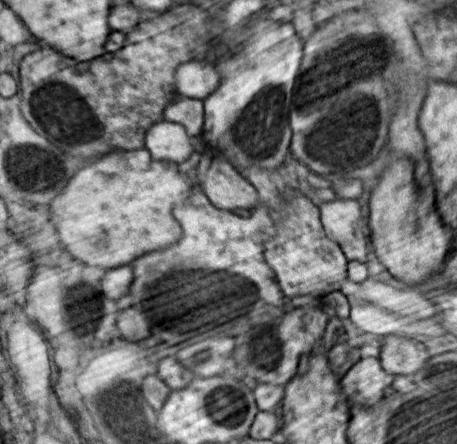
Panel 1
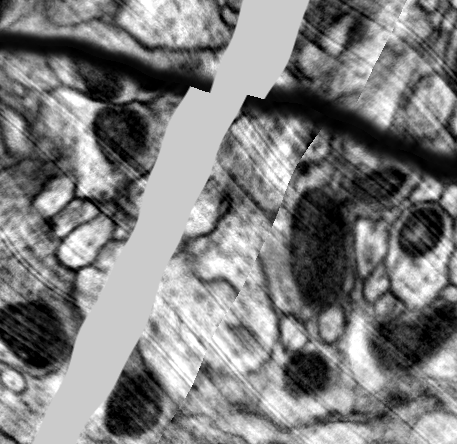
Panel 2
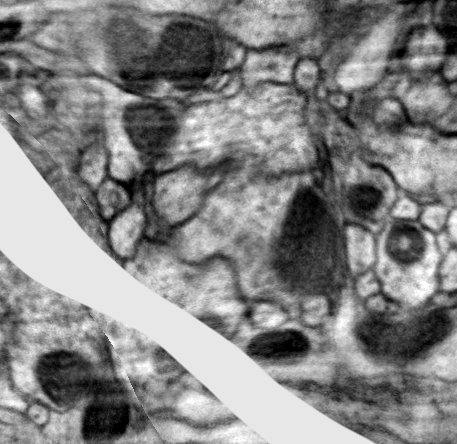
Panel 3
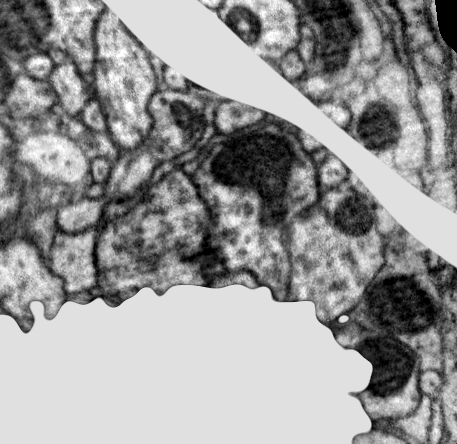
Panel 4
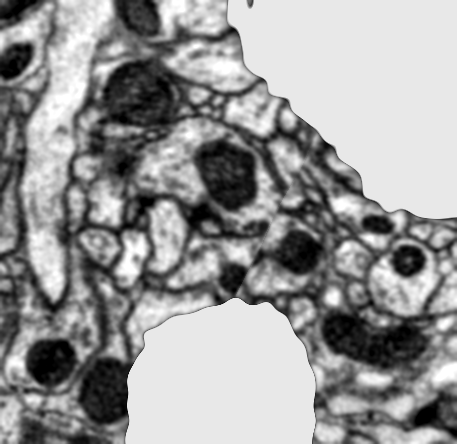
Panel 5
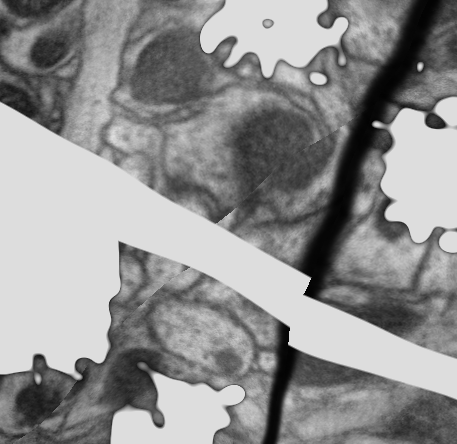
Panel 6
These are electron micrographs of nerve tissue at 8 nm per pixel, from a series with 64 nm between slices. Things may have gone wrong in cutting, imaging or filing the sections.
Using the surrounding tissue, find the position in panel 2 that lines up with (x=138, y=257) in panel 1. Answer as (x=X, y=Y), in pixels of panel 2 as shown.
(x=274, y=306)

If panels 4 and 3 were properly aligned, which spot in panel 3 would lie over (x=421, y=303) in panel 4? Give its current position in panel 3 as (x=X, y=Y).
(x=102, y=430)

